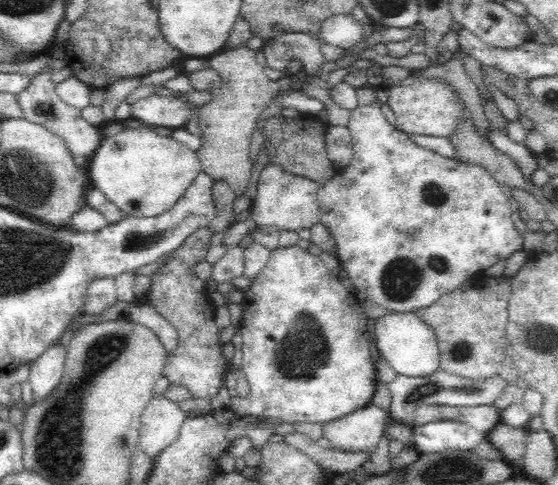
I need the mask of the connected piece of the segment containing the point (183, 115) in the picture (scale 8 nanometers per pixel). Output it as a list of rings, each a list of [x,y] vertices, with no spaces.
[[[150,94],[130,104],[131,118],[142,121],[145,125],[185,128],[192,113],[192,106],[194,107],[189,101],[184,102],[178,97]]]

